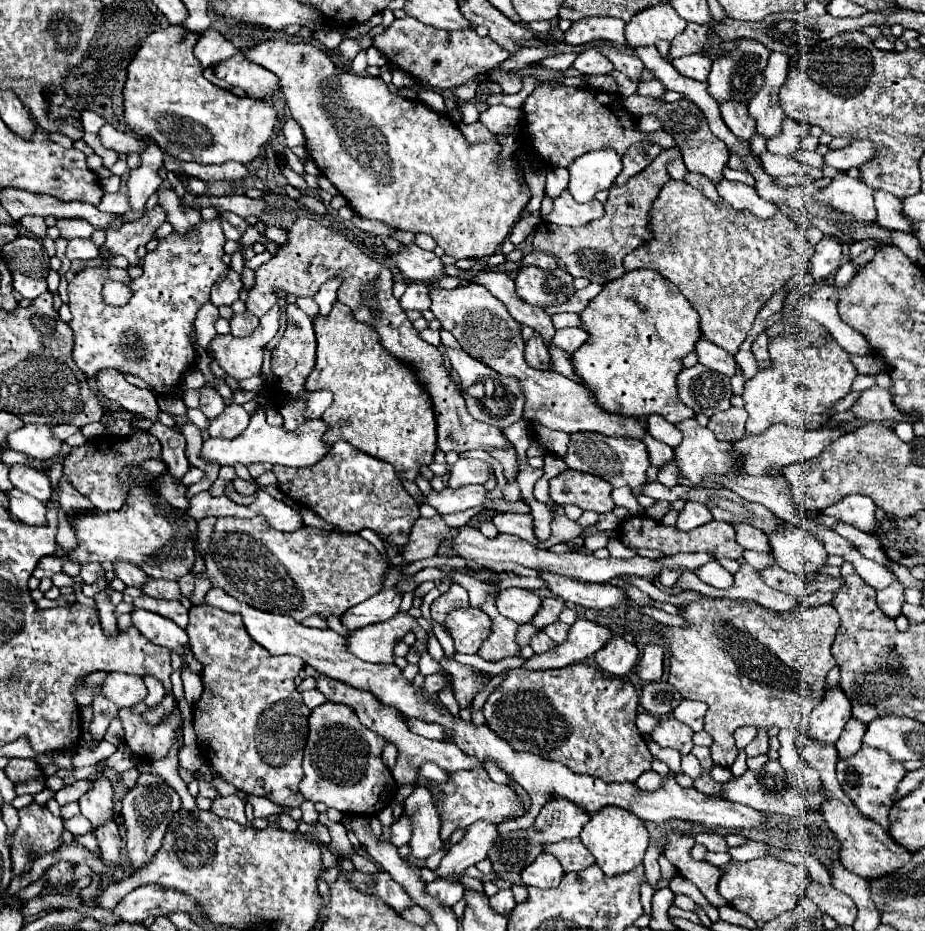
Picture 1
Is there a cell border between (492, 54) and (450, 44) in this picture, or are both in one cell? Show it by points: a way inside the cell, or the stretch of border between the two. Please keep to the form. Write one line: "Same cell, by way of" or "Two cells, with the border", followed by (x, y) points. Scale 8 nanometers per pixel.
Same cell, by way of (474, 56)

